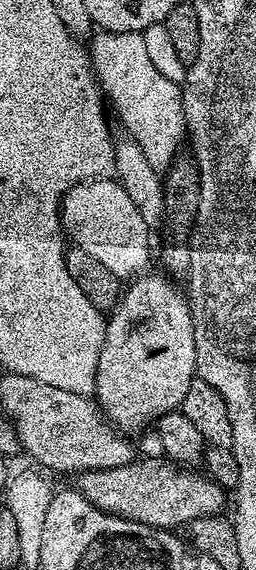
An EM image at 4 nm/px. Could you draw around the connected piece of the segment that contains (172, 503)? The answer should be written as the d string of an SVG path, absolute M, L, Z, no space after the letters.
M157 456L157 458L144 458L122 464L118 468L106 468L105 470L82 470L75 475L75 489L80 495L93 502L99 510L105 510L107 514L114 514L124 518L127 522L137 522L153 526L156 530L175 531L176 526L187 527L189 522L202 516L220 514L223 511L224 496L226 490L208 476L207 473L197 472L195 469L182 466L171 458Z

